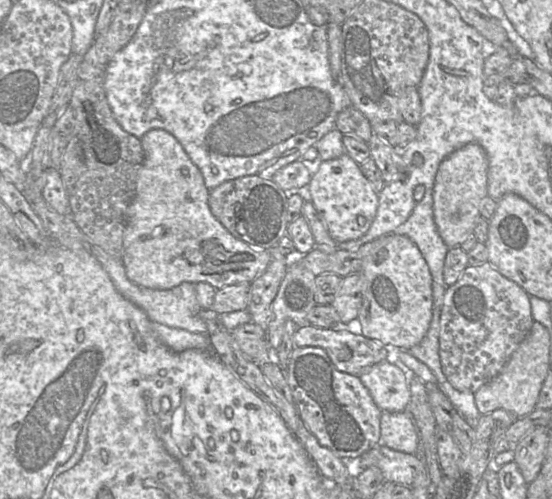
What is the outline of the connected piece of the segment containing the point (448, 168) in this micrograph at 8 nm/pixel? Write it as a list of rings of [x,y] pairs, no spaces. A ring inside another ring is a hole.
[[[468,143],[455,150],[439,165],[433,188],[433,215],[437,230],[448,246],[458,247],[473,233],[480,201],[488,195],[488,157],[477,143]]]

